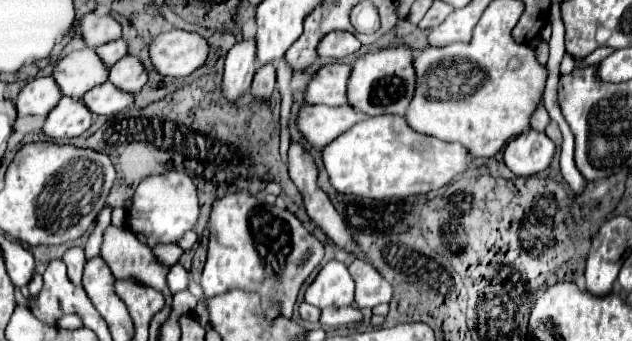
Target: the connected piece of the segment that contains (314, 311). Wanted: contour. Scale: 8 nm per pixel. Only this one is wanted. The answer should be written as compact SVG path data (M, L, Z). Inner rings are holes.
M302 302L302 304L300 304L300 316L302 316L304 320L318 322L318 320L320 320L320 310L318 310L316 306L312 306L312 304L306 304L306 302Z

